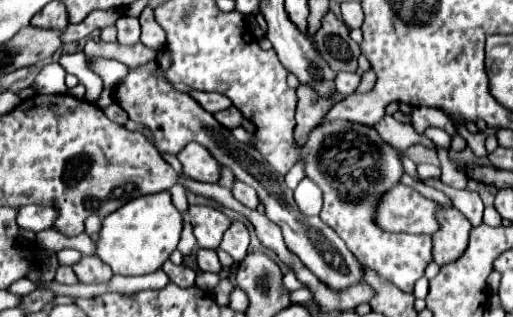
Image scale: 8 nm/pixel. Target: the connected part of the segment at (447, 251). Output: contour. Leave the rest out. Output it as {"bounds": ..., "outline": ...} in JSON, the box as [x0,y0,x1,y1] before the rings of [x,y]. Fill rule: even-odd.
{"bounds":[432,205,472,265],"outline":[[[446,205],[438,213],[438,221],[440,221],[440,229],[432,235],[434,241],[432,255],[438,265],[444,265],[456,261],[466,251],[468,233],[472,225],[458,209]]]}

